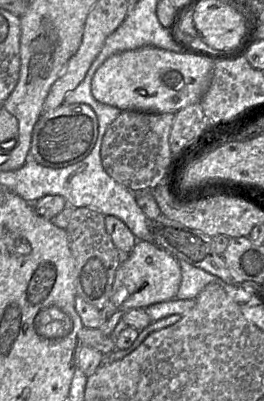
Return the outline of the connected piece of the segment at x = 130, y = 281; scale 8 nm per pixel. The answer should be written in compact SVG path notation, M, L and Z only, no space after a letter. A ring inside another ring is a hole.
M138 240L115 272L115 278L108 301L100 310L98 329L110 335L123 315L132 308L146 308L152 304L174 299L181 284L179 261L154 242Z

